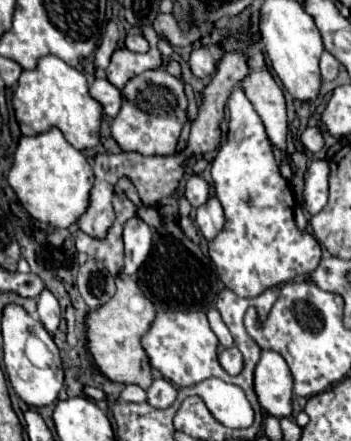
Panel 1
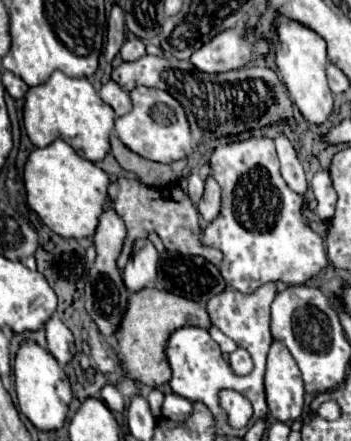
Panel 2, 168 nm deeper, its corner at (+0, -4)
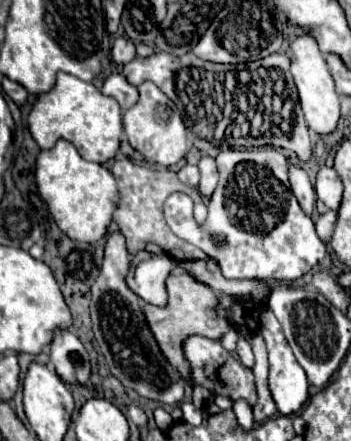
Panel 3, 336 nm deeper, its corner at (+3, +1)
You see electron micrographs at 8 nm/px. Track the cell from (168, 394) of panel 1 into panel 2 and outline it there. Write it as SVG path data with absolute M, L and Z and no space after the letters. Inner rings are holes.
M165 394L161 404L161 416L173 422L183 422L191 414L191 402L179 394Z

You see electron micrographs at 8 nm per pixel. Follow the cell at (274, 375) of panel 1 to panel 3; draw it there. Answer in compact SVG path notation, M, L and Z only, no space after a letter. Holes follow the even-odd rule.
M268 307L262 309L260 313L260 333L268 345L268 355L270 355L270 391L272 391L272 397L278 405L278 411L282 415L296 415L302 405L308 401L308 395L310 395L310 383L306 379L306 373L304 369L300 367L300 363L296 361L292 349L288 347L288 341L282 333L282 327L278 323L278 319L272 315L272 311Z

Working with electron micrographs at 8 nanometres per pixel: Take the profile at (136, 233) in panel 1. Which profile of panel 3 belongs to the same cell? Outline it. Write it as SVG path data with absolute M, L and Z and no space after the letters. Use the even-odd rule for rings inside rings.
M152 255L148 261L142 261L130 269L126 283L146 303L164 307L168 303L166 279L174 267L176 267L176 261L168 257Z

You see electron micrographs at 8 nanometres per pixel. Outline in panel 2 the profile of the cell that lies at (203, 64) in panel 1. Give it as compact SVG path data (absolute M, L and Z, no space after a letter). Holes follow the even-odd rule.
M231 28L217 34L203 48L193 52L191 64L207 74L219 74L237 70L249 62L249 58L259 58L267 54L267 42L257 38L243 38L243 28Z

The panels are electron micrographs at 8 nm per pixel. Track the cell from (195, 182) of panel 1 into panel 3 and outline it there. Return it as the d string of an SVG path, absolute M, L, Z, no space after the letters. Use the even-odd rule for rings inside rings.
M184 165L180 171L178 171L178 177L182 183L188 183L192 187L198 187L198 181L200 181L200 171L196 165Z

